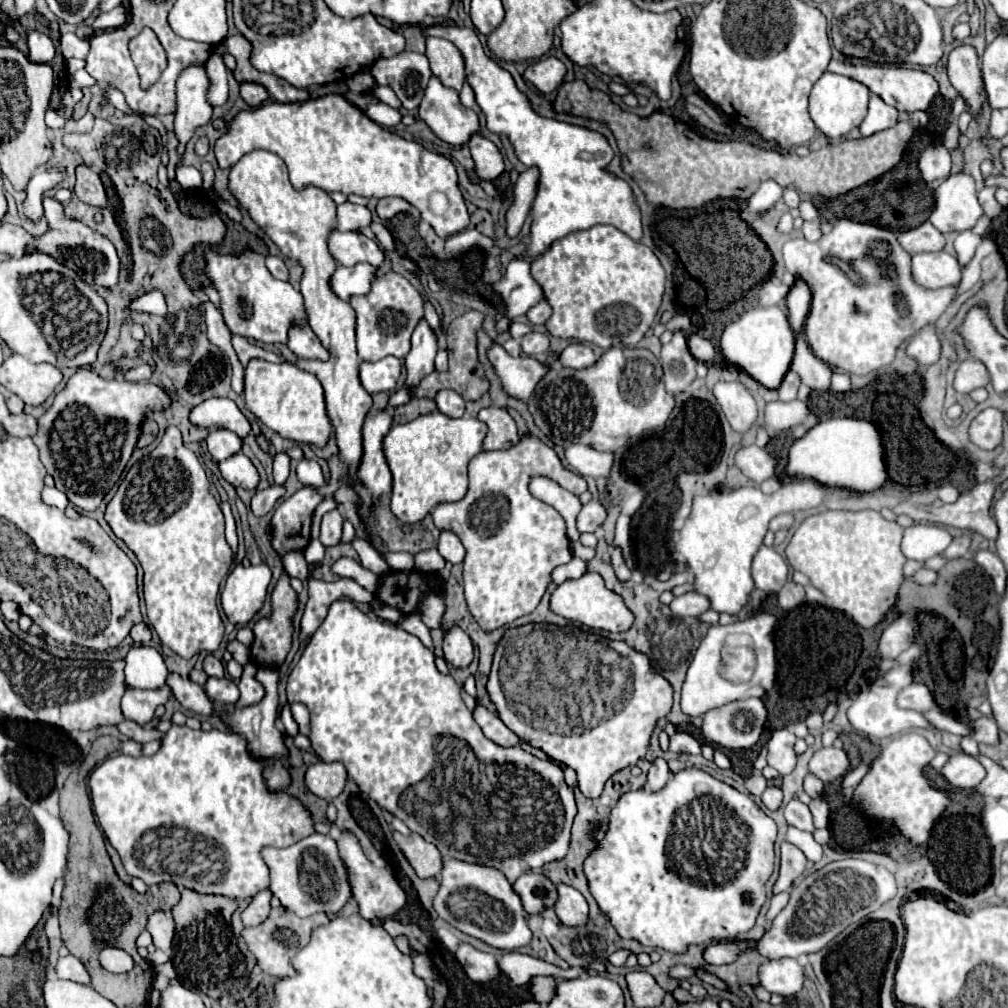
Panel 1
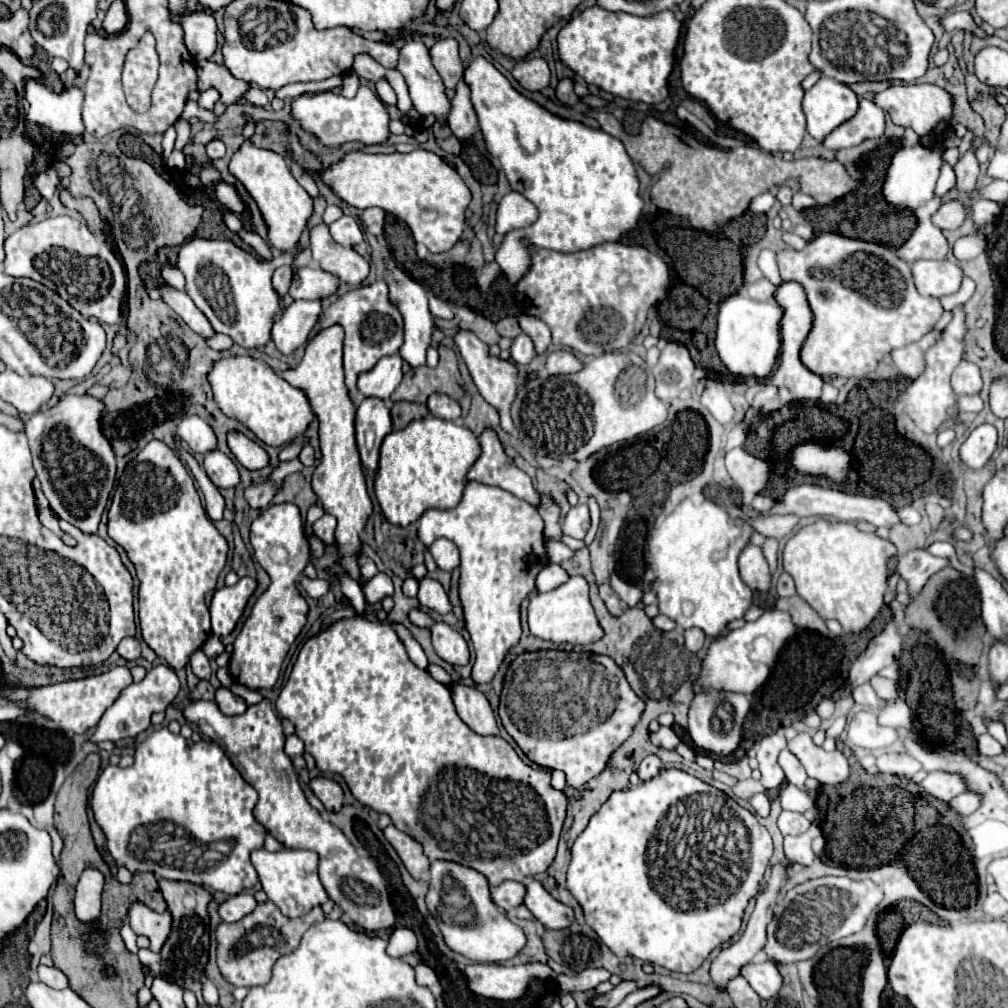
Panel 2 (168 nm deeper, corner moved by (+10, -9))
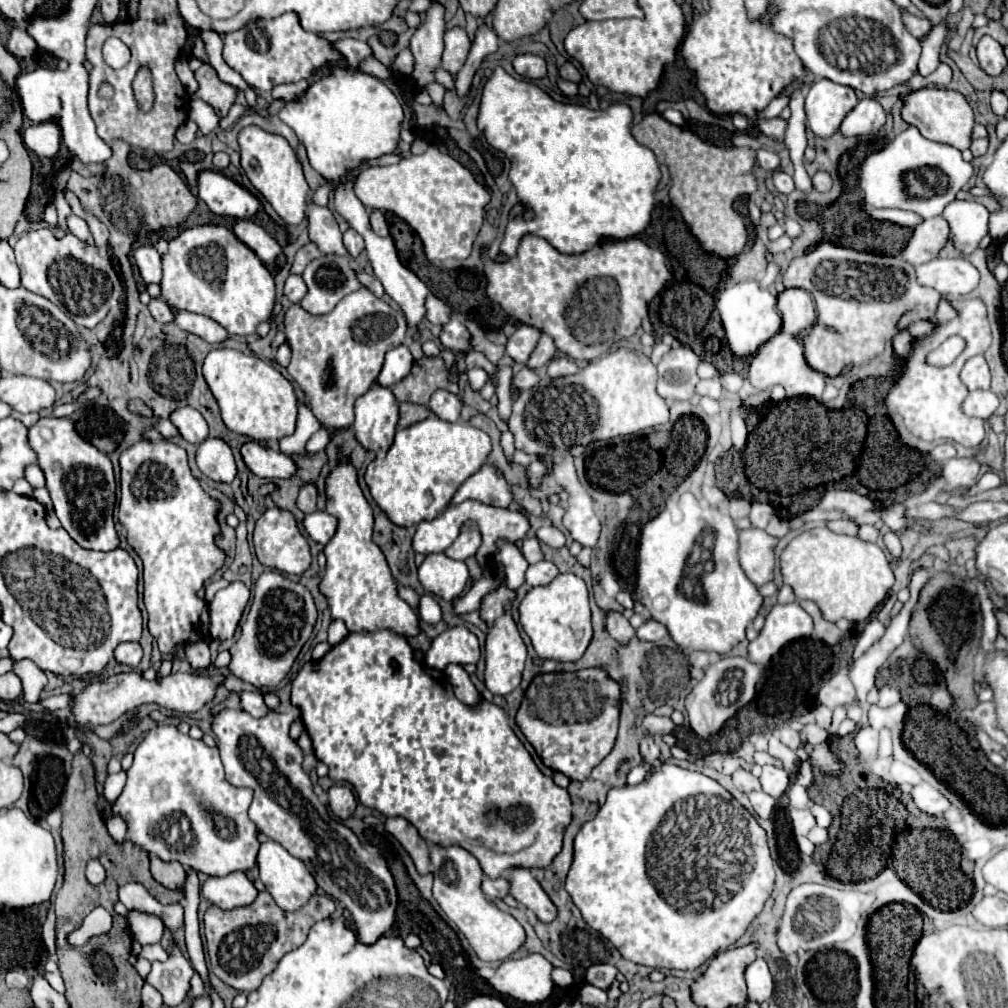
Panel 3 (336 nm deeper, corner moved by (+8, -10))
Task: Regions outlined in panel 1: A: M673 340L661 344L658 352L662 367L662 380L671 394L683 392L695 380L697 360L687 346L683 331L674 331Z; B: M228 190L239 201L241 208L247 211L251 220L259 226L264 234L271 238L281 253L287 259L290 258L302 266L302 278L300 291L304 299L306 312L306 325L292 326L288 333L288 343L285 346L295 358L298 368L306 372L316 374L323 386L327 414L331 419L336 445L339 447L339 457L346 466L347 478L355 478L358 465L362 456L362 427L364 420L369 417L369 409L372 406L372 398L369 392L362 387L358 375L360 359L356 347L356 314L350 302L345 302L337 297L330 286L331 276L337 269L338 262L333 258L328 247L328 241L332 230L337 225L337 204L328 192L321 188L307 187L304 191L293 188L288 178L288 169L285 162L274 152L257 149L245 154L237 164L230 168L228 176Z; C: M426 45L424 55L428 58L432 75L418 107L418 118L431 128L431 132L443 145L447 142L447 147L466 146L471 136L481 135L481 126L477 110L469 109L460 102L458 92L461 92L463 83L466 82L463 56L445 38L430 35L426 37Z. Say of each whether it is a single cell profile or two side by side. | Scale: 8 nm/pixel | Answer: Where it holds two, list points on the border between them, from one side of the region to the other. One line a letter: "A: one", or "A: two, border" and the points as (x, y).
A: one
B: two, border (306, 324), (327, 350), (329, 357), (326, 360), (295, 359)
C: two, border (432, 75), (445, 85), (457, 93)

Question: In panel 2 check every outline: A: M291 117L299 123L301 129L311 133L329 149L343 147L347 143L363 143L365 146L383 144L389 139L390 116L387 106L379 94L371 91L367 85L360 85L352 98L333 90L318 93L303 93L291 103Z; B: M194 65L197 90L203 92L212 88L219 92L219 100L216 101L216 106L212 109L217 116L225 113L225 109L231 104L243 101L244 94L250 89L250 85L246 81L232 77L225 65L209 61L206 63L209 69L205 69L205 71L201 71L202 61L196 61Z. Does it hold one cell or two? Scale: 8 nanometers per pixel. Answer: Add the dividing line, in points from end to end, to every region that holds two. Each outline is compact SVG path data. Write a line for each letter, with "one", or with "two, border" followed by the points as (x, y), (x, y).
A: one
B: one

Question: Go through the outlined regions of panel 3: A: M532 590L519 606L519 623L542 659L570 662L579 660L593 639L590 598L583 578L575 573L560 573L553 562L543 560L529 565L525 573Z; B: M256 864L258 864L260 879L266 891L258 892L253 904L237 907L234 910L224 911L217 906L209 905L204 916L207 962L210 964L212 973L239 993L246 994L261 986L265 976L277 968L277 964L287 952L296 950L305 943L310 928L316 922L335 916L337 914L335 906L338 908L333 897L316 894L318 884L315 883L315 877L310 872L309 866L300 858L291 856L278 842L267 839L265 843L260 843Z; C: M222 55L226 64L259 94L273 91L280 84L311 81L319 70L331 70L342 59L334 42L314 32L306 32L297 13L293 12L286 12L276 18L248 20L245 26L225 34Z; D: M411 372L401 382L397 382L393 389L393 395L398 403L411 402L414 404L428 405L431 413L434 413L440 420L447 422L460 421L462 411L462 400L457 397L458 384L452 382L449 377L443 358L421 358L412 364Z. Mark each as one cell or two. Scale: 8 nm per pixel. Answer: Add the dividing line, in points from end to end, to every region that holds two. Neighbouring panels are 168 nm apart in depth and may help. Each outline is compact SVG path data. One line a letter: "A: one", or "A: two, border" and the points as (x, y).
A: two, border (559, 572), (545, 585), (535, 585), (533, 587)
B: two, border (265, 891), (280, 907), (287, 911), (298, 909), (315, 894)
C: one
D: two, border (456, 395), (447, 389), (438, 389), (430, 397), (428, 404)

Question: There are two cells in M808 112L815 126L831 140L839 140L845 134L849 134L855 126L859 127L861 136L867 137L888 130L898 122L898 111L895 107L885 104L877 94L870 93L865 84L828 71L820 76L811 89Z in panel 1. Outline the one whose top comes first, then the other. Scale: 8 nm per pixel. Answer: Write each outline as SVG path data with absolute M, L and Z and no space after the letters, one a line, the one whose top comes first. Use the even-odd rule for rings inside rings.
M825 71L811 89L808 98L808 112L815 126L827 138L839 140L845 134L849 134L855 126L861 125L861 121L863 121L866 112L868 112L869 101L870 90L865 84L861 84L861 82L857 82L857 80L847 76Z
M870 93L870 101L868 102L868 112L861 121L859 131L861 136L867 137L875 134L876 132L882 132L888 130L897 124L898 111L894 106L885 104L881 97L877 94Z

